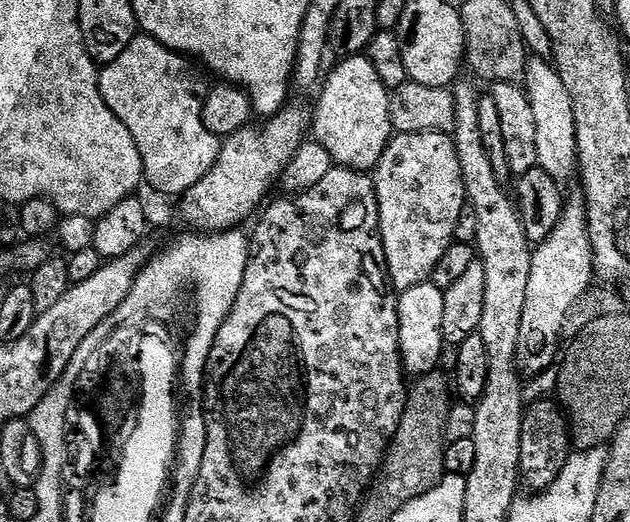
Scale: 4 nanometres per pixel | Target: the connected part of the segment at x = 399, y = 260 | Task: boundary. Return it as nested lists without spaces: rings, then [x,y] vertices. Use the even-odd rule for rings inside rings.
[[[407,132],[398,134],[390,141],[390,145],[386,148],[386,153],[382,155],[382,163],[380,165],[380,173],[382,172],[382,180],[378,184],[378,218],[380,221],[380,231],[382,234],[382,245],[384,246],[384,254],[386,255],[386,266],[390,273],[390,282],[394,285],[394,291],[401,294],[414,287],[417,284],[429,281],[434,275],[434,267],[441,262],[446,256],[446,251],[450,248],[450,243],[454,240],[454,231],[458,228],[458,223],[462,220],[462,207],[467,207],[468,197],[466,194],[466,185],[468,183],[462,174],[462,163],[458,157],[457,150],[454,149],[453,139],[444,132]]]

